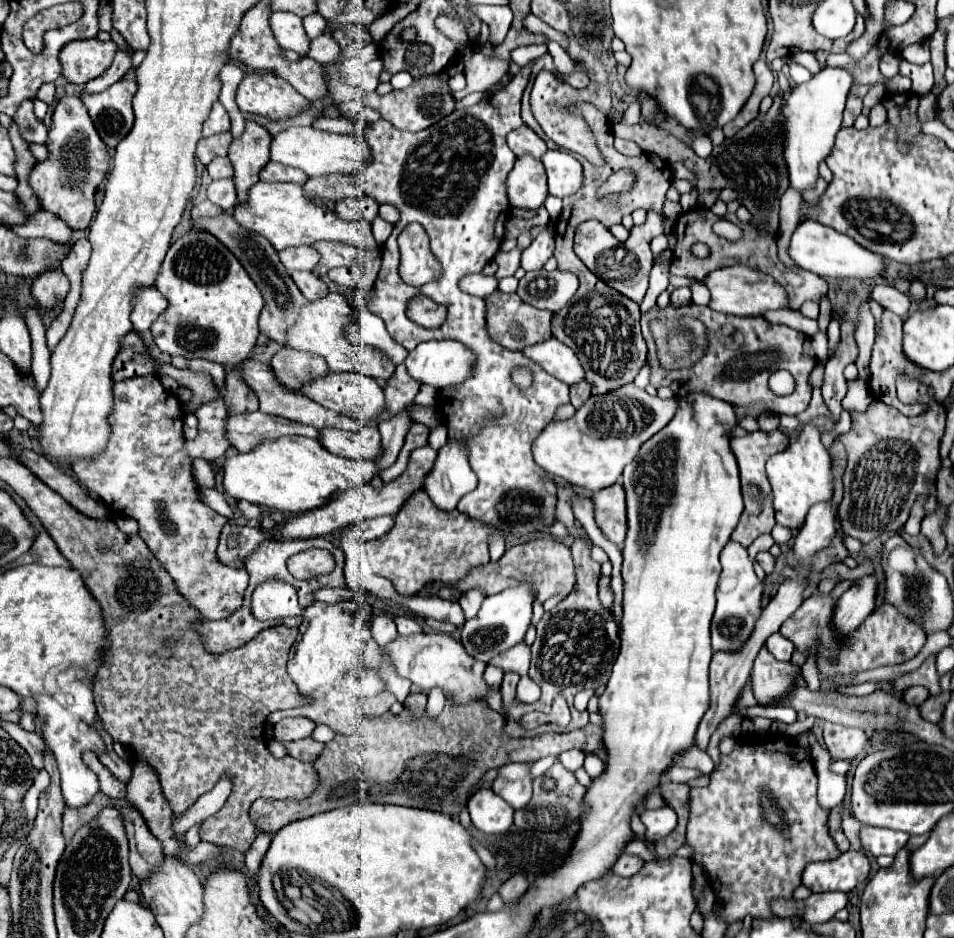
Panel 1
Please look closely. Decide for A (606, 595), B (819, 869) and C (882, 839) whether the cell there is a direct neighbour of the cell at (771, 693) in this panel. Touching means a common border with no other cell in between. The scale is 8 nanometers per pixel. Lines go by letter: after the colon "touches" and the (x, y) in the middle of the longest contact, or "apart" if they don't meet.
A: apart
B: apart
C: apart

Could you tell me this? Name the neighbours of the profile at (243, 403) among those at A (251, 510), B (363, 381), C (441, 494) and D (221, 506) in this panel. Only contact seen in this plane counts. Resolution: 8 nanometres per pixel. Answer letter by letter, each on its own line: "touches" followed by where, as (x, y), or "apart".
A: apart
B: apart
C: apart
D: apart

